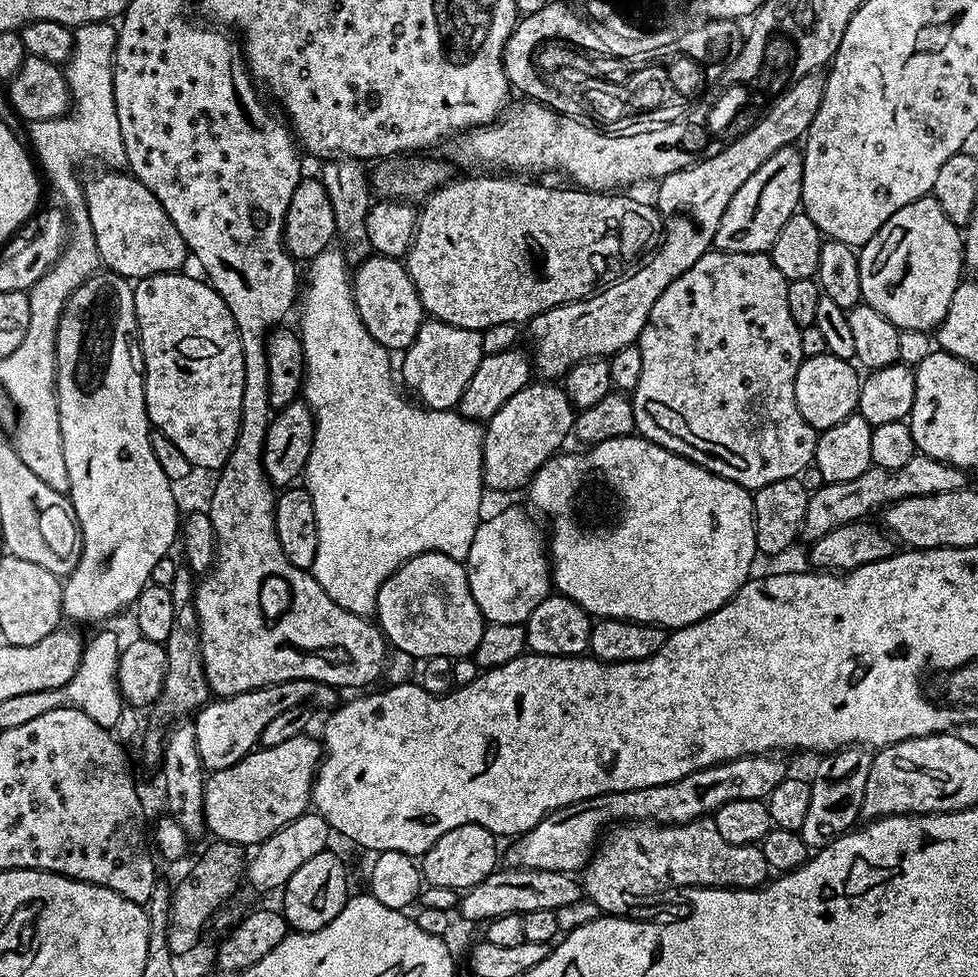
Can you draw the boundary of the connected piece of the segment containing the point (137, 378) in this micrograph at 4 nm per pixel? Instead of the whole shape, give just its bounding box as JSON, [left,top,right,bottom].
[56,270,182,620]

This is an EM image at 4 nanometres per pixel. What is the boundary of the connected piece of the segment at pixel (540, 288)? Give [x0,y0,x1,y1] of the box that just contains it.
[406,174,661,330]

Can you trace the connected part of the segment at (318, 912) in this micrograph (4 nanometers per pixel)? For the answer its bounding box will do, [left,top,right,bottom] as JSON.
[282,850,350,932]

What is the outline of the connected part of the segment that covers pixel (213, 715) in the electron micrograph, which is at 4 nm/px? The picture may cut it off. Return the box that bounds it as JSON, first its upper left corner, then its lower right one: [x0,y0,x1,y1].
[194,680,338,772]

